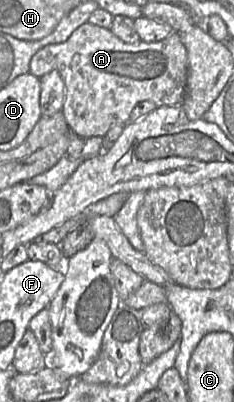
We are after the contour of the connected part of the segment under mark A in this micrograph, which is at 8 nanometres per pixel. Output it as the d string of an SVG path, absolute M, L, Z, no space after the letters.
M87 22L78 27L67 41L47 45L31 58L30 72L38 78L53 70L60 73L65 83L62 111L70 131L84 139L104 137L114 125L129 123L132 110L140 102L152 101L157 107L181 106L188 75L187 50L177 32L158 42L128 44L116 37L110 29Z

